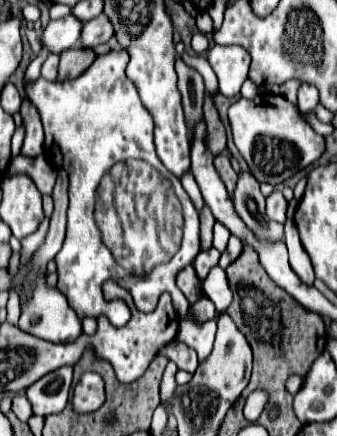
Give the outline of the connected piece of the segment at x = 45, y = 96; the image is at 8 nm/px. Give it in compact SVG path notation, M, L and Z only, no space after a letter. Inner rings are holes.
M114 50L110 54L98 56L92 62L92 66L74 80L48 82L40 76L38 80L24 84L26 96L36 104L44 124L46 148L50 150L48 158L52 166L66 168L68 182L70 182L66 240L62 250L54 258L58 266L58 290L68 298L70 308L78 312L80 318L86 318L86 316L98 318L103 314L116 327L124 326L129 321L131 312L123 300L104 300L102 284L106 280L118 280L122 288L128 288L136 302L136 308L142 312L152 312L156 308L160 294L168 292L182 318L186 316L190 304L182 296L182 290L176 286L176 276L182 268L192 264L194 256L198 256L200 252L198 212L194 210L180 180L166 170L166 166L160 162L154 150L154 138L152 138L154 120L150 112L144 108L138 96L138 88L134 88L134 82L128 80L126 76L128 60L130 60L130 54L126 50ZM128 158L140 158L152 164L154 168L158 168L162 176L166 176L172 182L184 210L184 238L182 238L180 250L170 262L156 266L144 278L122 272L122 268L112 258L112 252L104 246L94 222L94 194L100 184L100 178L114 162L128 160Z

